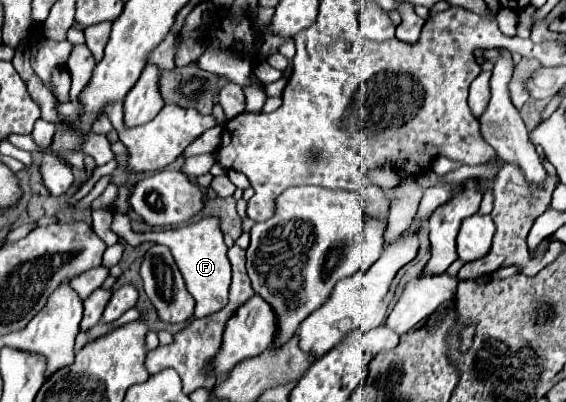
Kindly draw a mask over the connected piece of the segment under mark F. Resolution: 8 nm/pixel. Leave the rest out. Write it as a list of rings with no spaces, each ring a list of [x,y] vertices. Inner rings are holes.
[[[114,212],[114,214],[115,224],[113,224],[112,231],[129,245],[136,247],[144,242],[154,242],[163,243],[171,249],[175,263],[179,265],[179,271],[183,273],[183,279],[187,283],[187,291],[195,299],[195,315],[193,317],[211,315],[227,305],[227,291],[231,285],[231,263],[227,259],[227,245],[223,241],[223,231],[219,227],[221,219],[217,215],[209,215],[197,223],[187,223],[181,227],[173,227],[169,231],[136,233],[132,231],[127,215],[118,212]]]

